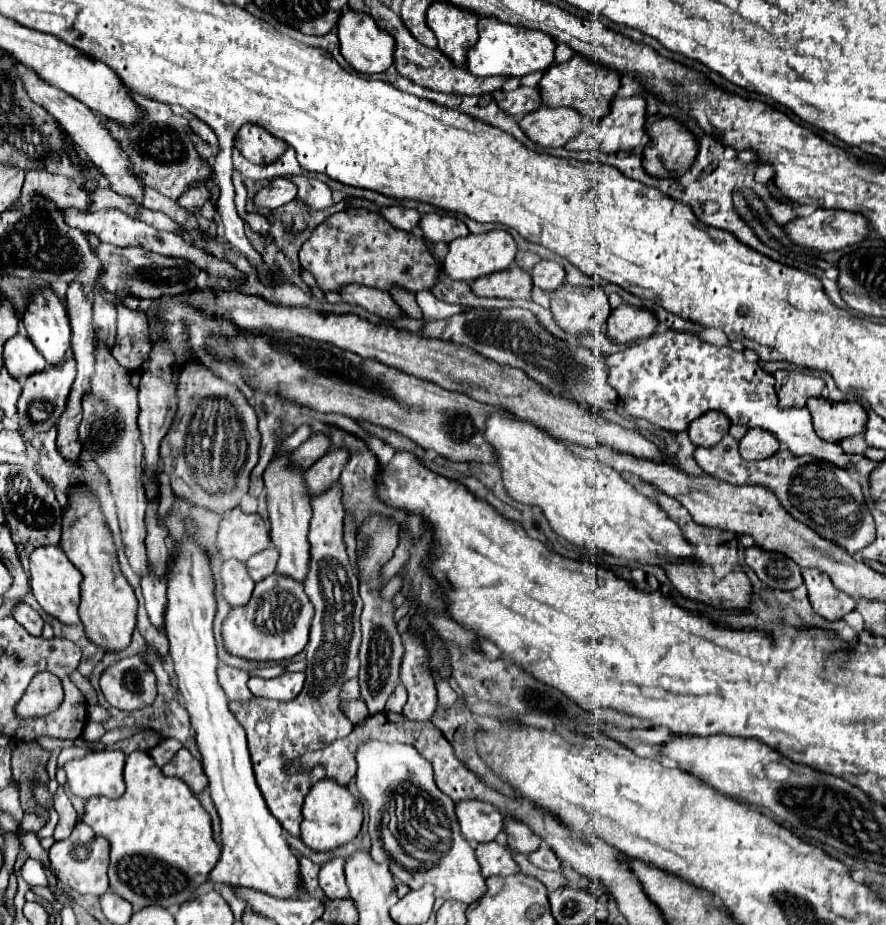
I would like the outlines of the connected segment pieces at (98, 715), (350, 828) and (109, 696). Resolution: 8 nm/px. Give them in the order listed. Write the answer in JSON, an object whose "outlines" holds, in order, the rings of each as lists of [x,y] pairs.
{"outlines":[[[[99,704],[89,706],[89,708],[87,708],[87,720],[103,724],[103,722],[107,722],[107,720],[109,720],[109,712],[107,712],[103,706],[99,706]]],[[[323,778],[309,790],[305,798],[301,840],[305,842],[307,848],[315,852],[329,852],[351,842],[359,834],[361,822],[363,822],[363,812],[359,800],[345,786],[339,786],[335,780]]],[[[139,656],[123,658],[101,674],[101,692],[113,708],[133,712],[155,700],[155,676]]]]}

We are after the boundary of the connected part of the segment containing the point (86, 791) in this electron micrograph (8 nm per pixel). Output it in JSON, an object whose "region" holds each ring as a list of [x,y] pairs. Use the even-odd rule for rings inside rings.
{"region":[[[101,750],[87,754],[85,758],[75,758],[65,764],[67,784],[81,800],[91,796],[117,800],[125,792],[123,764],[125,754],[119,750]]]}

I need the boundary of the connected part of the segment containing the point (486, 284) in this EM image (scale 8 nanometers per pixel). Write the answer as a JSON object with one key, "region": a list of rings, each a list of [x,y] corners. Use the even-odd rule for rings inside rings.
{"region":[[[513,266],[509,270],[483,276],[479,280],[475,280],[471,286],[473,286],[473,292],[477,296],[497,296],[497,298],[523,298],[523,300],[529,300],[531,298],[533,280],[529,276],[529,272],[521,270],[519,266]]]}

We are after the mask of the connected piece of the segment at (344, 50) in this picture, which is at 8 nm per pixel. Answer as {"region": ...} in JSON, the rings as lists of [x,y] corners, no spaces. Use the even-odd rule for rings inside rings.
{"region":[[[345,10],[337,24],[337,36],[341,44],[341,54],[353,70],[361,74],[377,74],[377,72],[385,72],[393,64],[395,40],[385,30],[381,30],[369,14]]]}

